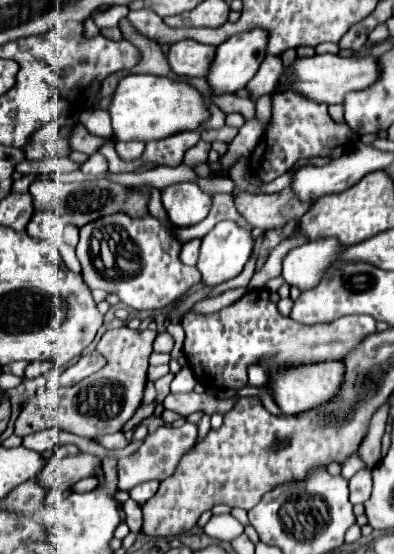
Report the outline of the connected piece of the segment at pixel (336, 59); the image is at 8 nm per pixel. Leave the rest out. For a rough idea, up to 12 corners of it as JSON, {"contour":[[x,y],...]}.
{"contour":[[296,58],[278,86],[342,104],[378,80],[378,58]]}

